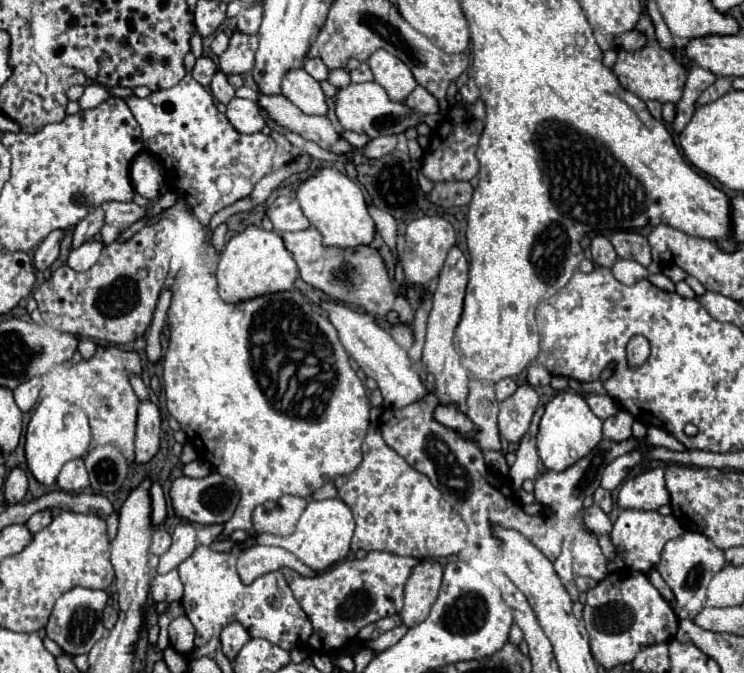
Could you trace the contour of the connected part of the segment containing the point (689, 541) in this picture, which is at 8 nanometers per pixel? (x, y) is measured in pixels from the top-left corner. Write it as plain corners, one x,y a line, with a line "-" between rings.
685,531
681,537
665,543
657,571
661,573
665,583
675,593
675,599
677,599
675,613
677,613
679,619
693,619
703,609
707,585
723,565
725,565
723,551
717,549
703,533

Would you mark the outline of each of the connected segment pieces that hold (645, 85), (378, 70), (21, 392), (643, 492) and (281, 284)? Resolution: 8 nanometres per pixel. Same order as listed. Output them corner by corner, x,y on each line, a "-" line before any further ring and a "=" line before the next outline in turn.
641,15
637,29
647,35
647,45
641,51
631,51
631,53
619,49
619,57
613,67
615,75
619,77
619,83
623,85
623,89
635,93
643,101
655,99
661,103
677,103
683,95
683,87
685,87
685,79
687,79
687,71
685,71
683,63
677,63
671,51
659,47
659,43
655,41
655,29
653,29
649,15
=
385,49
375,51
369,57
367,63
371,65
375,81
395,101
405,101
407,95
417,87
417,81
413,77
411,69
401,59
397,59
395,55
387,53
=
29,379
27,383
21,383
13,393
15,393
15,401
19,403
21,411
29,411
35,401
37,401
37,395
39,395
39,379
=
656,467
629,479
621,485
617,495
619,509
637,511
657,511
661,505
669,503
669,493
663,479
663,468
=
249,225
245,231
233,235
227,241
215,275
219,283
219,295
225,301
247,301
247,297
259,297
263,293
291,289
293,281
297,279
297,263
287,251
279,233

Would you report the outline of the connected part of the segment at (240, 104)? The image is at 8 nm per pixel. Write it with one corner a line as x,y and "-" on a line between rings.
233,97
227,105
225,115
239,133
257,133
265,127
263,117
259,115
259,107
249,99

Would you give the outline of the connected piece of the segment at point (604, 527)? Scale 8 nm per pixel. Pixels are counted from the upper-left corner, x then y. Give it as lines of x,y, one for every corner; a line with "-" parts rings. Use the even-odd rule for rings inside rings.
591,505
589,509
583,511
583,523
595,535
609,535
611,533
611,521
597,505

